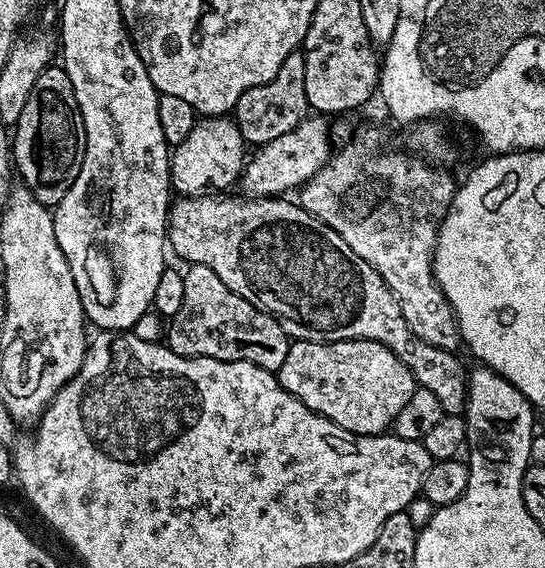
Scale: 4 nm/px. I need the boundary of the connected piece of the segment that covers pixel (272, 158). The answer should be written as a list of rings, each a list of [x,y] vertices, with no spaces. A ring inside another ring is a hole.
[[[307,115],[288,135],[280,135],[280,139],[272,139],[272,143],[261,146],[258,153],[247,160],[240,178],[241,192],[255,197],[277,197],[286,195],[289,189],[297,190],[310,178],[330,162],[332,148],[330,137],[326,134],[327,118],[322,115]]]

